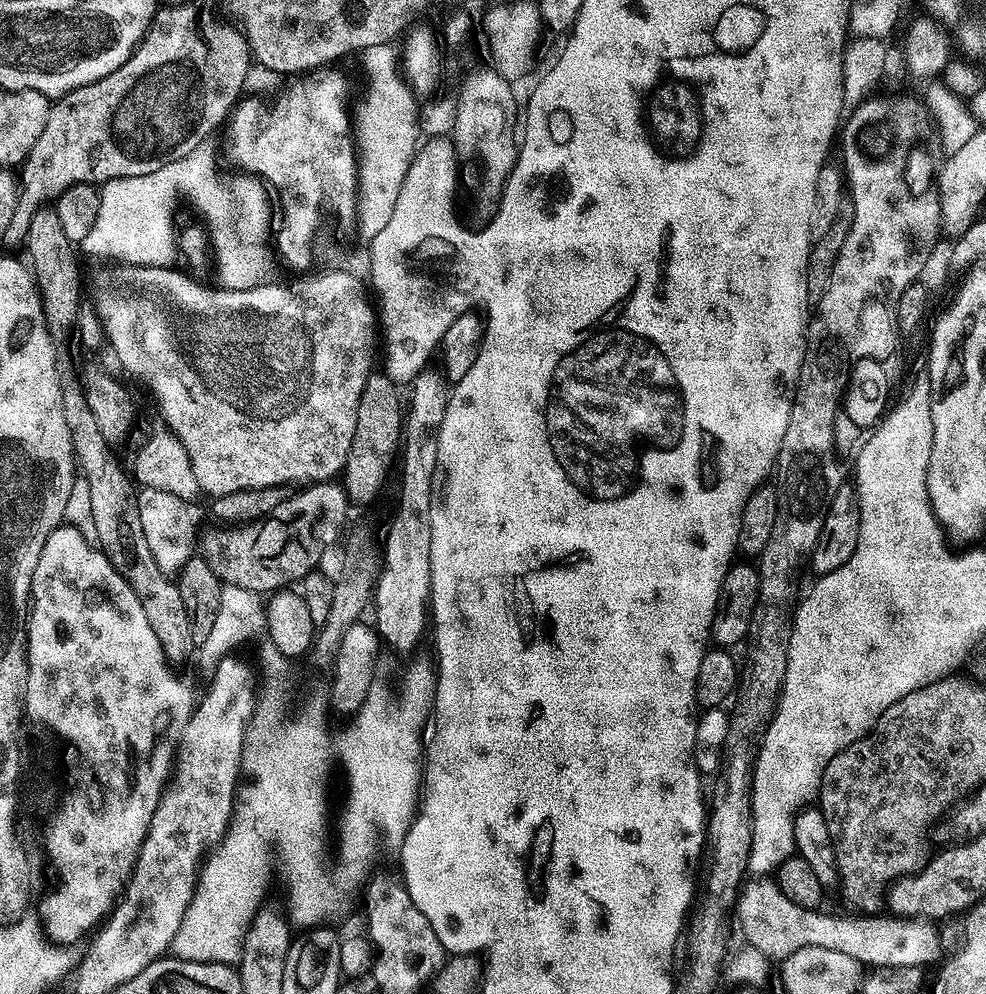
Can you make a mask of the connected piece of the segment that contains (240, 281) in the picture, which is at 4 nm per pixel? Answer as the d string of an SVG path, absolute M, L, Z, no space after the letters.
M202 143L190 154L154 170L154 174L142 174L130 178L118 178L110 180L100 188L100 205L98 206L98 218L94 218L94 227L90 234L82 242L92 256L108 256L109 261L122 264L149 264L159 268L171 268L177 262L178 257L178 233L172 228L173 201L176 200L175 192L184 192L183 196L191 197L192 203L200 208L208 216L212 229L207 232L207 239L210 241L211 251L216 251L216 276L221 285L234 290L246 290L256 288L259 284L265 283L272 272L272 260L274 254L266 250L264 246L268 243L264 239L265 221L270 217L265 211L265 199L262 193L248 183L246 174L227 180L226 177L216 173L214 156L207 143Z

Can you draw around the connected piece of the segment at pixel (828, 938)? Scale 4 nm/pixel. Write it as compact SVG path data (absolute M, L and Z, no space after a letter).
M752 878L738 893L734 916L735 919L740 919L740 932L745 936L743 939L776 962L794 954L794 950L802 950L802 946L826 946L826 950L850 954L850 958L858 958L860 964L873 969L929 966L928 964L935 965L941 959L942 934L934 934L934 929L937 928L935 923L924 926L924 918L905 918L891 914L852 914L856 916L843 920L840 916L831 916L822 911L804 908L791 901L775 879Z

